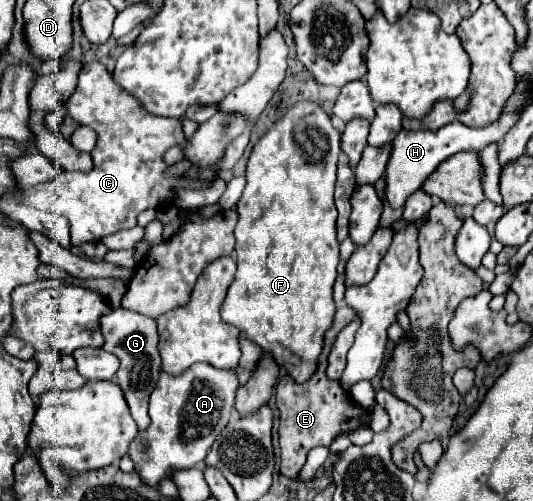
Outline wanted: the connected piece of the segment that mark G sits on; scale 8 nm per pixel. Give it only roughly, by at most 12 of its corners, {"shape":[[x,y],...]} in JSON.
{"shape":[[113,309],[101,317],[115,375],[139,429],[161,375],[155,319]]}

